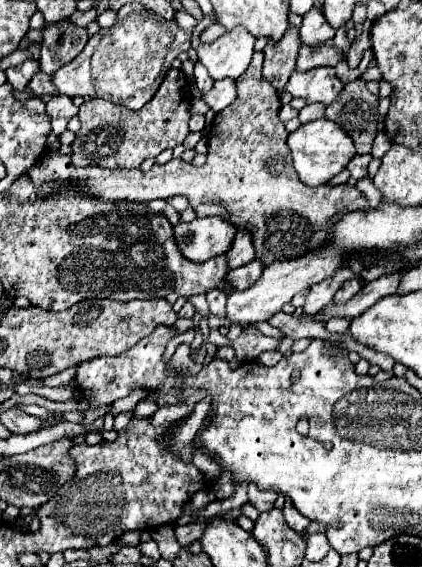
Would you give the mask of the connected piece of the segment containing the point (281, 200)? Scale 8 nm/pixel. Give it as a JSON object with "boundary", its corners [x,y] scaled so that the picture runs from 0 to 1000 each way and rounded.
{"boundary":[[[604,92],[595,102],[595,113],[571,138],[562,138],[562,176],[538,187],[528,198],[509,205],[509,215],[495,233],[495,268],[491,268],[491,286],[481,293],[457,293],[434,282],[405,282],[386,293],[367,289],[353,303],[339,303],[329,296],[320,300],[254,300],[235,293],[211,293],[211,296],[178,296],[168,289],[168,279],[145,275],[135,268],[121,268],[107,275],[88,293],[78,293],[64,307],[73,310],[88,346],[102,349],[107,342],[121,339],[121,332],[102,332],[102,325],[187,325],[206,332],[206,342],[230,346],[239,353],[329,353],[329,356],[358,356],[367,349],[405,349],[405,346],[438,346],[448,360],[462,367],[472,360],[495,360],[495,356],[519,356],[533,363],[533,370],[547,377],[547,392],[566,402],[581,402],[600,416],[600,434],[604,434],[604,459],[614,459],[623,469],[690,455],[690,451],[713,451],[742,437],[751,437],[765,420],[775,420],[775,406],[784,402],[789,392],[799,392],[813,377],[836,374],[836,370],[865,370],[874,360],[865,346],[827,325],[808,328],[723,328],[709,314],[704,303],[694,300],[690,272],[680,261],[680,229],[675,219],[661,212],[661,190],[666,176],[656,159],[633,145],[618,131],[623,116],[623,92]]]}

